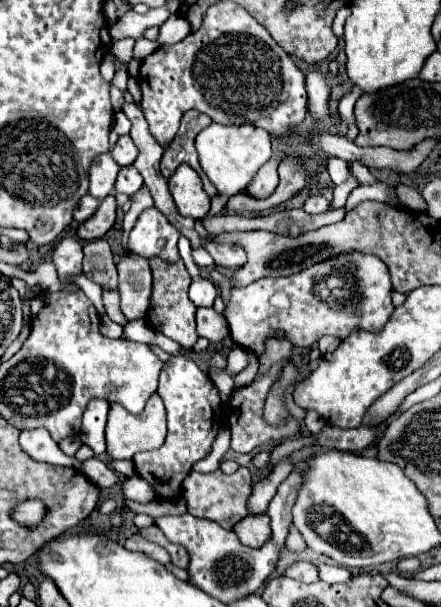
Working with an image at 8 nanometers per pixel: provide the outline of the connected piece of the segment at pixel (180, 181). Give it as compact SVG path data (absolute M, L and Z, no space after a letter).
M181 164L169 178L169 192L181 216L197 220L207 214L211 198L205 194L199 174L189 164Z

